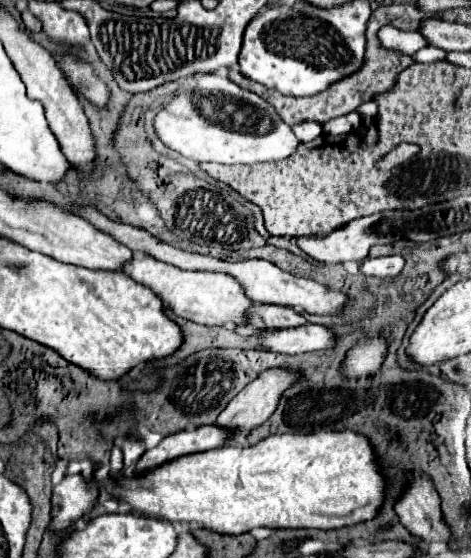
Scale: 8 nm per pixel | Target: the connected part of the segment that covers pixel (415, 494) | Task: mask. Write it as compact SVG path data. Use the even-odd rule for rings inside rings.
M418 476L396 504L396 514L404 528L424 542L450 542L452 532L442 516L440 496L432 480Z

